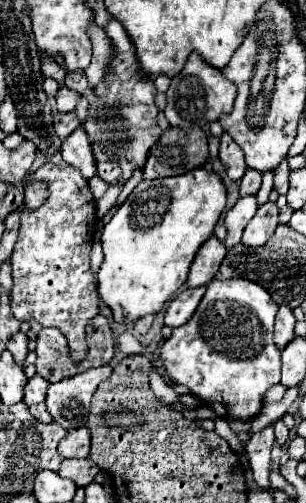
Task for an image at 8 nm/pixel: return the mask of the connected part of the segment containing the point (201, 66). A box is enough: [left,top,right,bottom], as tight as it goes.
[165,53,237,127]

